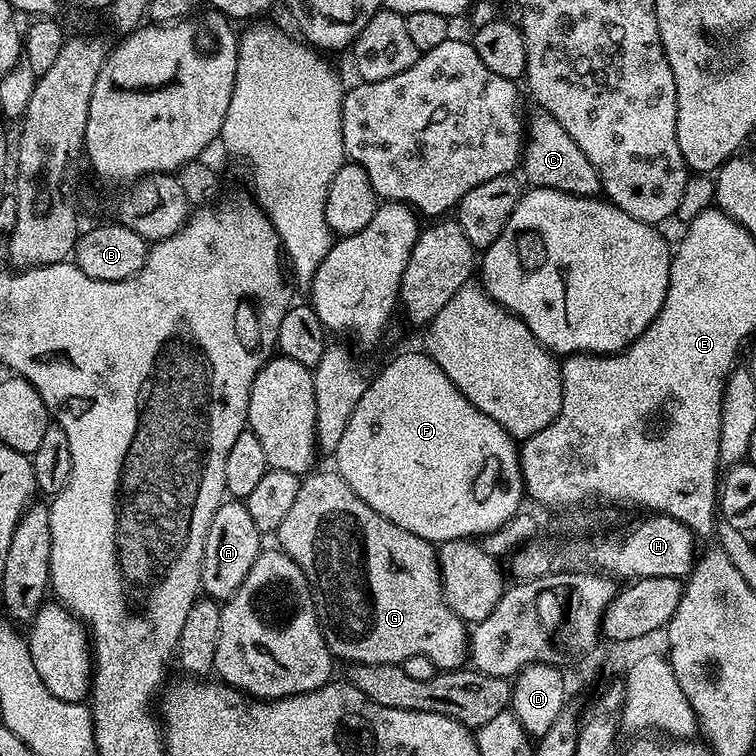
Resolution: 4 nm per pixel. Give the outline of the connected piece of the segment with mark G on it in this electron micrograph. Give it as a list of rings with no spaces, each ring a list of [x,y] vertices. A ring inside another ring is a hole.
[[[335,470],[313,471],[300,482],[298,499],[274,534],[280,551],[308,574],[308,585],[316,603],[316,617],[326,646],[337,661],[348,664],[398,664],[406,658],[425,656],[438,670],[456,670],[470,656],[469,625],[444,600],[440,581],[440,557],[429,542],[394,526],[378,514]]]

